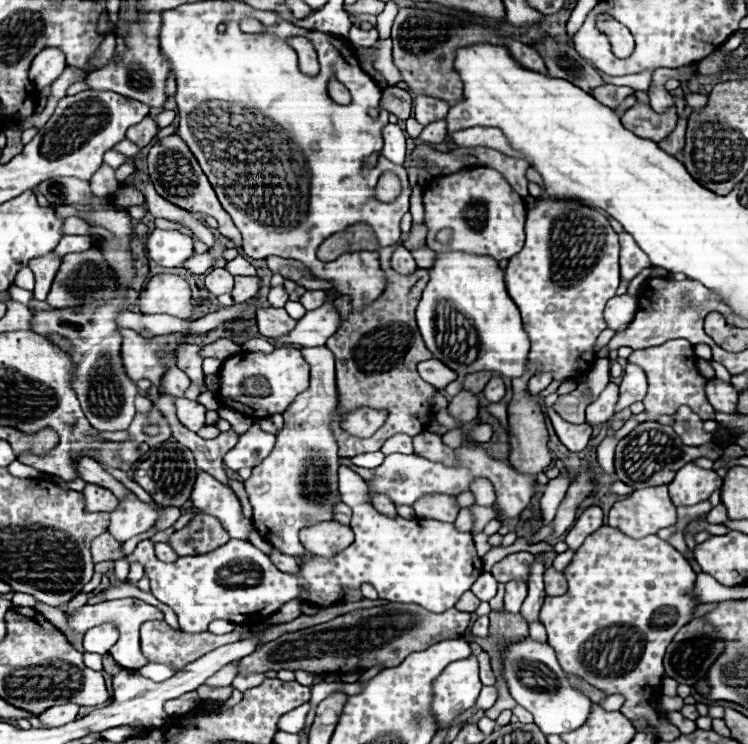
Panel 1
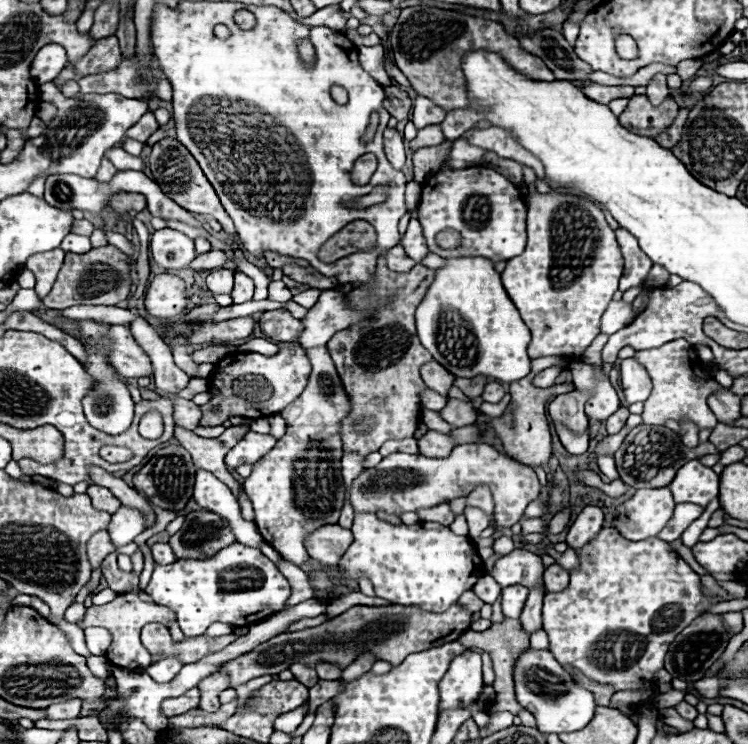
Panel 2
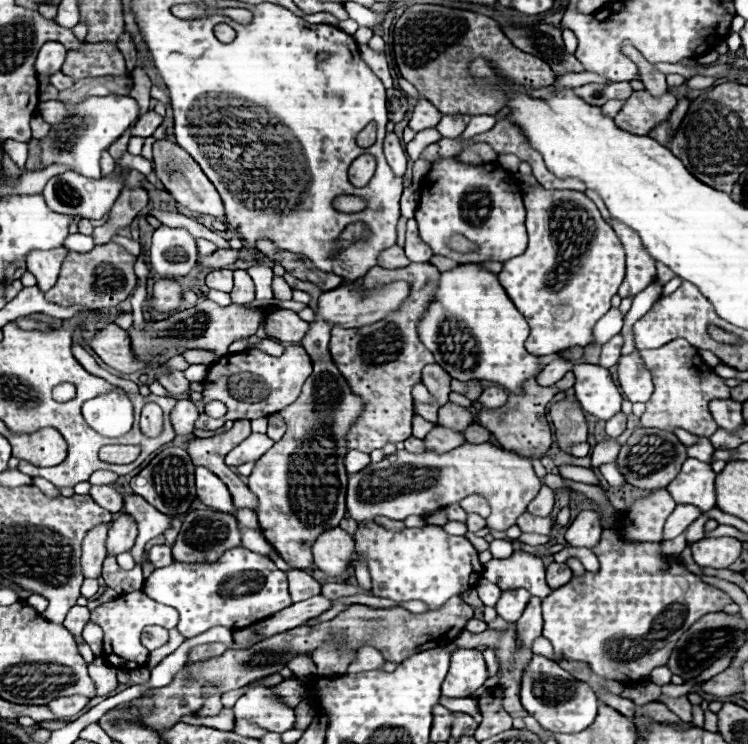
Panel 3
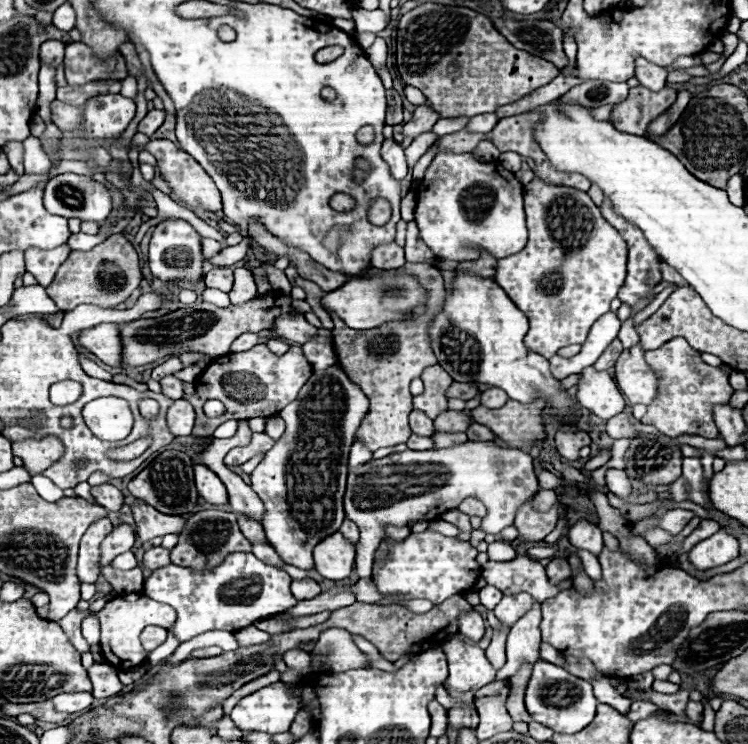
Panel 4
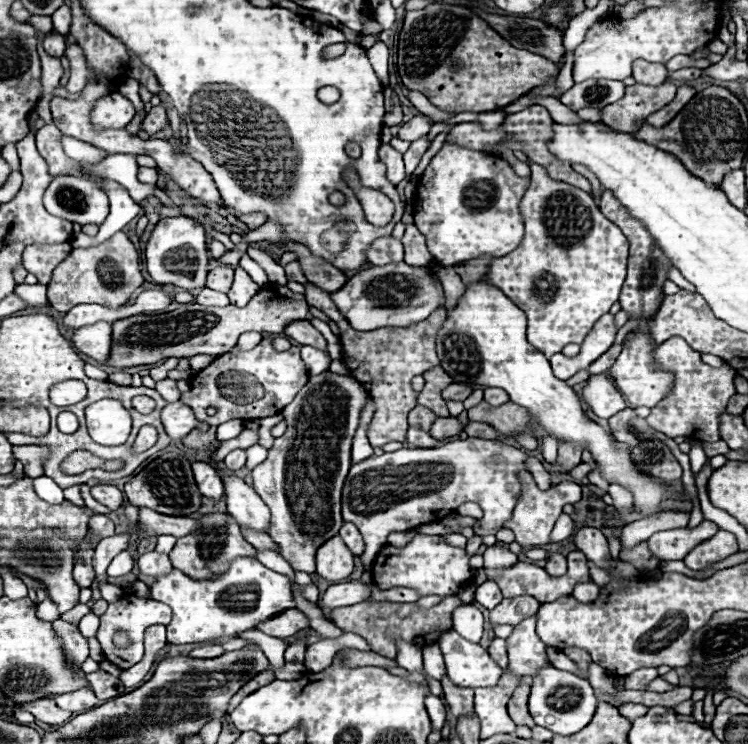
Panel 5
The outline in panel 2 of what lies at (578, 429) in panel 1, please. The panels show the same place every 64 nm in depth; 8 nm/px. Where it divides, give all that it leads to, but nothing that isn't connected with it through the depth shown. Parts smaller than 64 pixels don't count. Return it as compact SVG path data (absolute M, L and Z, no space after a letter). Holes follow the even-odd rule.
M556 424L556 432L558 432L558 436L560 436L562 446L564 446L570 454L580 456L580 454L584 454L584 452L588 450L588 432L590 432L590 430L586 430L584 434L578 436L578 434L572 434L568 428Z

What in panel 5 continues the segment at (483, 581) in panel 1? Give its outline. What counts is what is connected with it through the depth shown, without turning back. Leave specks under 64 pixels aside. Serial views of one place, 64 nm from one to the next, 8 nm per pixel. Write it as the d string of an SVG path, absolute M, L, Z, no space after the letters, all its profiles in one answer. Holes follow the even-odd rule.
M488 580L476 588L476 602L482 604L486 610L492 610L502 602L502 592L498 590L498 586L494 586L494 582Z

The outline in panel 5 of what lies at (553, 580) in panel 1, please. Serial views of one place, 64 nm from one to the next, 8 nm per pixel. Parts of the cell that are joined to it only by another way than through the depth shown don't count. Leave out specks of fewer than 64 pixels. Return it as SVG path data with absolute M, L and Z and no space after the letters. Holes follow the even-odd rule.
M550 554L546 558L544 570L550 576L562 576L562 574L566 574L566 556L562 556L562 554Z

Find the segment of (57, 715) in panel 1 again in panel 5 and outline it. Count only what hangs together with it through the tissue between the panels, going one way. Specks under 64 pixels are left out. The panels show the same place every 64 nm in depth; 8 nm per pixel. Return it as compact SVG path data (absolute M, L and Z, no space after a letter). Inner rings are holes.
M78 688L74 692L66 692L66 694L60 694L56 698L56 704L62 708L62 710L70 710L70 712L86 712L90 708L94 708L98 702L98 698L94 696L92 688Z

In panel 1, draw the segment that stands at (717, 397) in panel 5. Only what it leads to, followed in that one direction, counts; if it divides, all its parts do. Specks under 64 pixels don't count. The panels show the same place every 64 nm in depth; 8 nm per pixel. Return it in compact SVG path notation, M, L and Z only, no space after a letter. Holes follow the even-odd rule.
M670 340L662 346L652 346L646 350L634 350L628 358L632 364L638 364L646 376L648 376L648 396L644 398L648 422L656 422L662 414L676 414L680 406L688 406L692 412L696 412L702 422L714 420L714 408L706 400L706 378L696 368L696 354L694 346L686 340Z

